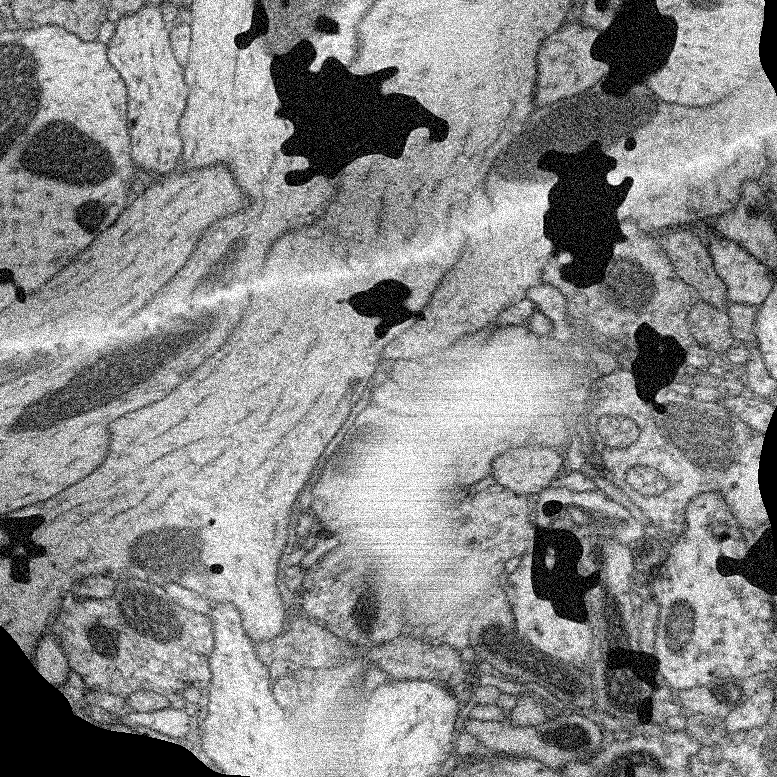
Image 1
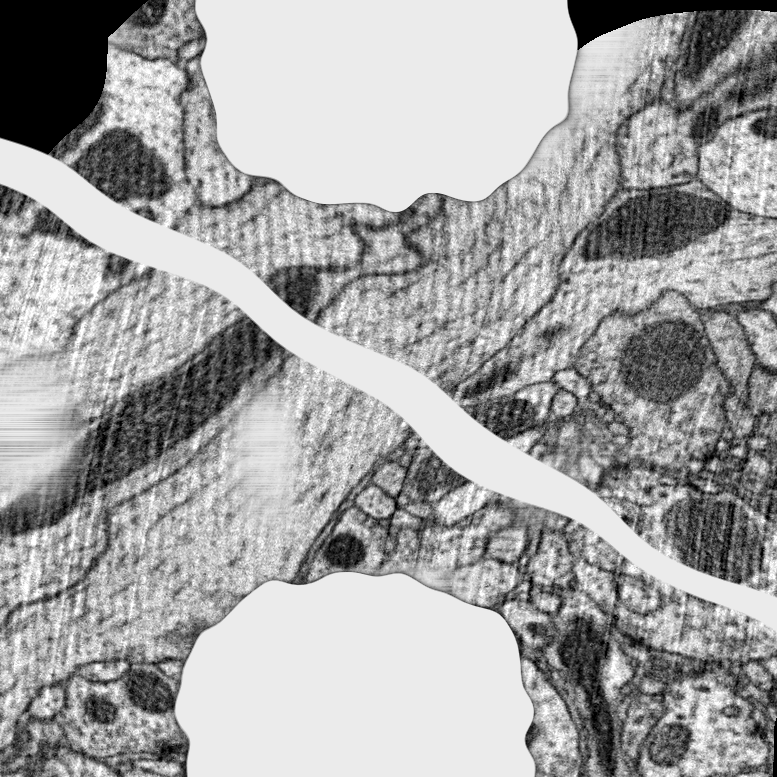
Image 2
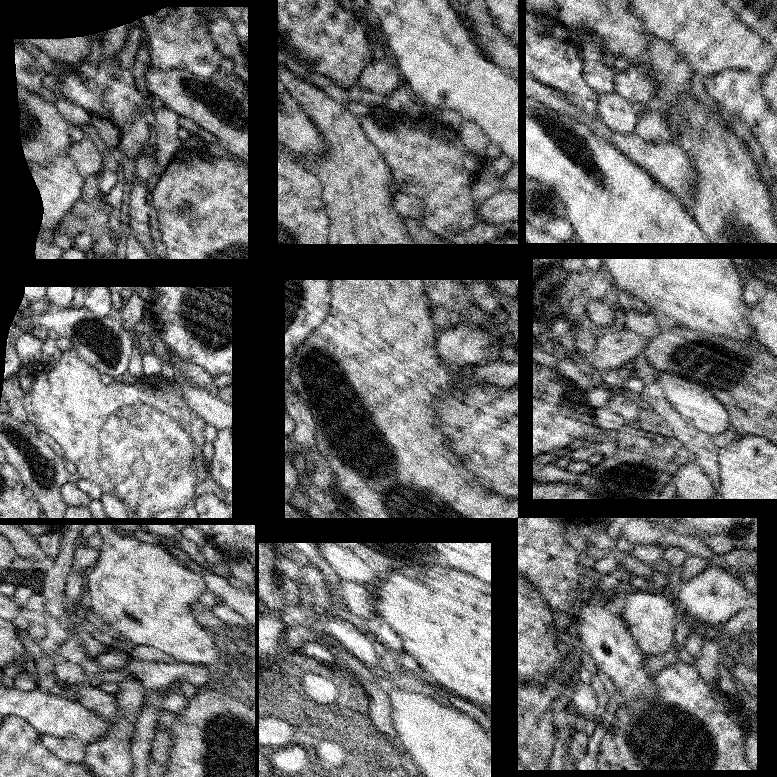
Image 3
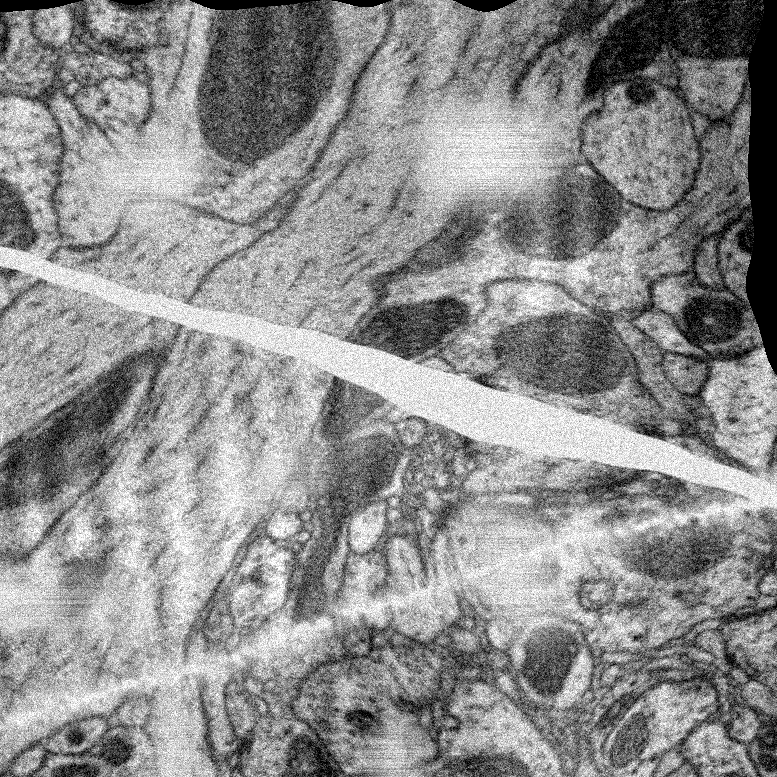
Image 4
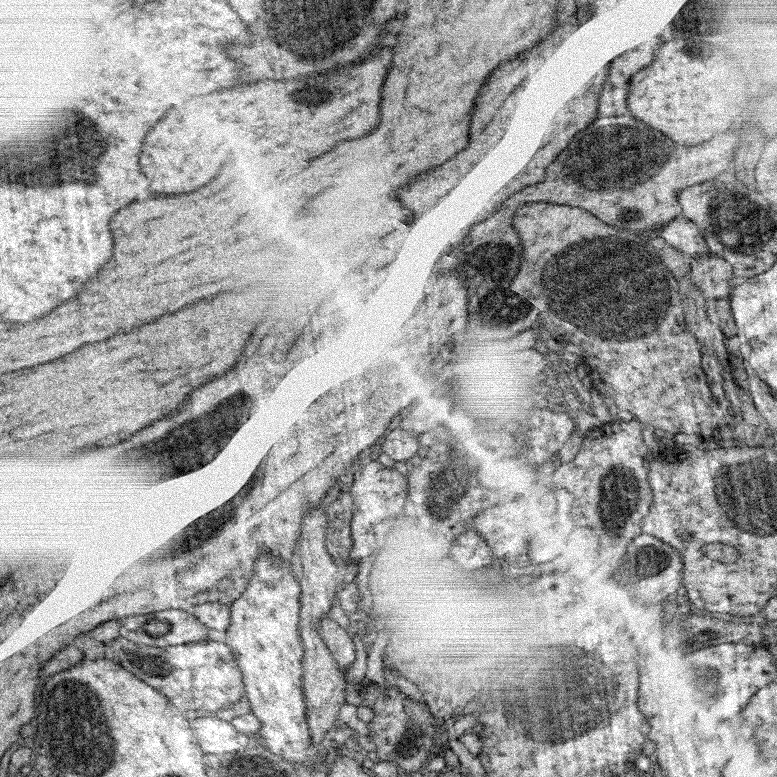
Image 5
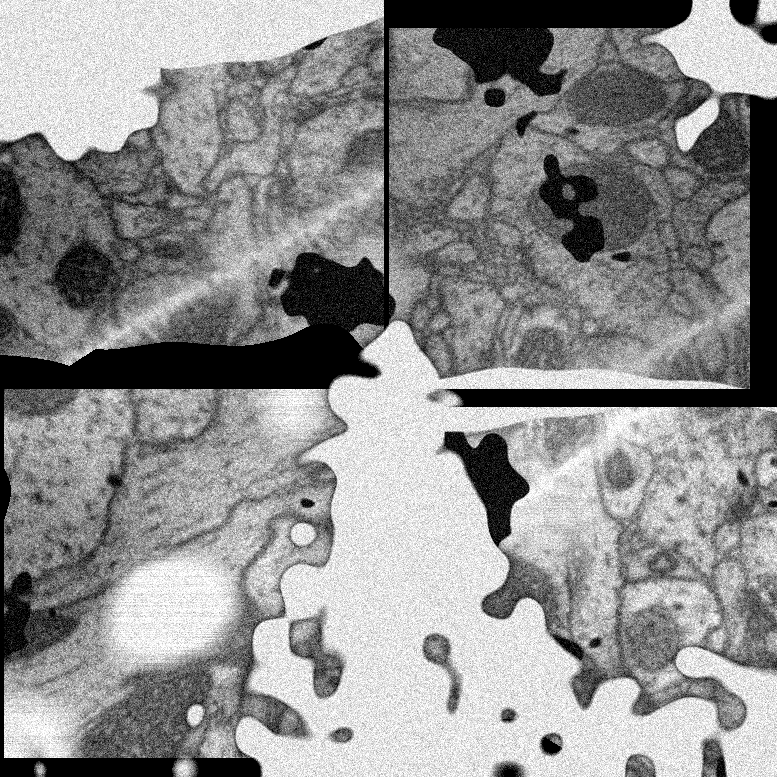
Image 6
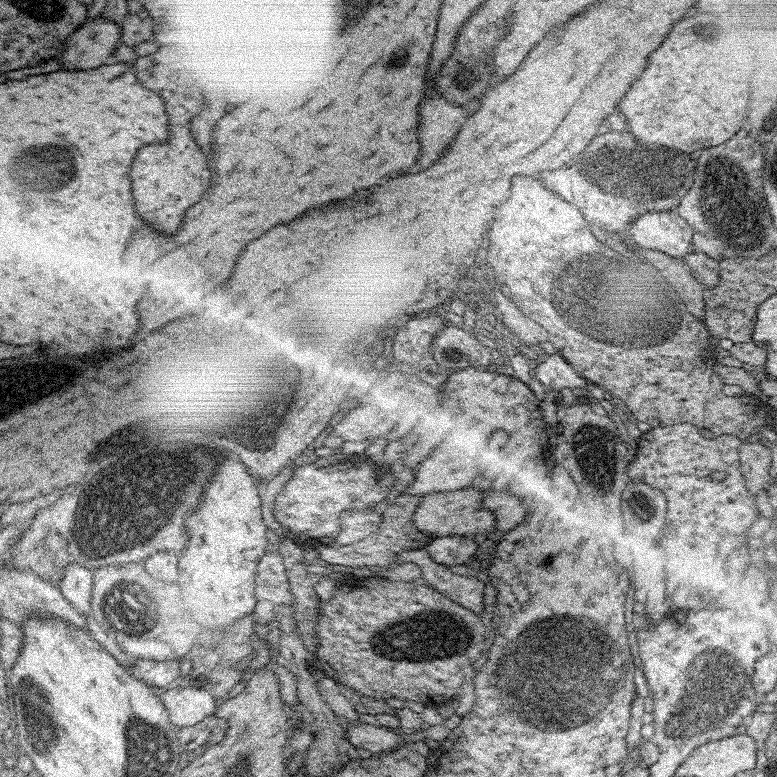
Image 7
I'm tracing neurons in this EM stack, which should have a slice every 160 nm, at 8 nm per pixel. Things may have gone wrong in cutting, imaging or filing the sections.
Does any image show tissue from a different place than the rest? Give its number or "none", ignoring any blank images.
3

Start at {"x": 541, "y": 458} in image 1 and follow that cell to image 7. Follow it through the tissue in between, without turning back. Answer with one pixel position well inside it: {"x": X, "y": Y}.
{"x": 445, "y": 515}

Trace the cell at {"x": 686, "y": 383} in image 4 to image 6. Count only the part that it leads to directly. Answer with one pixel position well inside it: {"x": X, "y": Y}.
{"x": 684, "y": 183}

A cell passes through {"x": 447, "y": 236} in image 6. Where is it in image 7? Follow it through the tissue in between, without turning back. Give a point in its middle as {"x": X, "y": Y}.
{"x": 411, "y": 345}

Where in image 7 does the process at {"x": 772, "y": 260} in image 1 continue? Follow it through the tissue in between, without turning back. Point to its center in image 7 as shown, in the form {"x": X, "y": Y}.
{"x": 726, "y": 205}

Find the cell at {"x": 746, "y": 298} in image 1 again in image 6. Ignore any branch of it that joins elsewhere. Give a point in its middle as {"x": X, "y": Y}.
{"x": 650, "y": 152}

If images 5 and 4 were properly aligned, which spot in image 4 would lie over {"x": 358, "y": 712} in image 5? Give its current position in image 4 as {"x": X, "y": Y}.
{"x": 250, "y": 767}

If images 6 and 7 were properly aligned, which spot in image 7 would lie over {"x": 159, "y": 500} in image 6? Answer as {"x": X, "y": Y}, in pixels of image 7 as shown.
{"x": 164, "y": 254}

